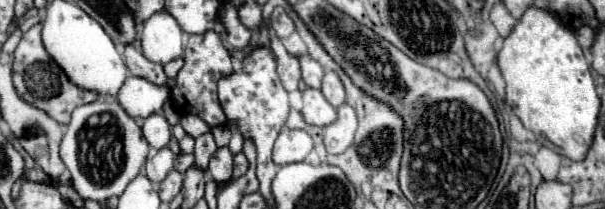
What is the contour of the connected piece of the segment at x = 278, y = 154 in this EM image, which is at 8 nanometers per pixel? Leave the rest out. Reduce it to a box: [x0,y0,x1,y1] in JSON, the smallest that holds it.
[273,129,313,165]

